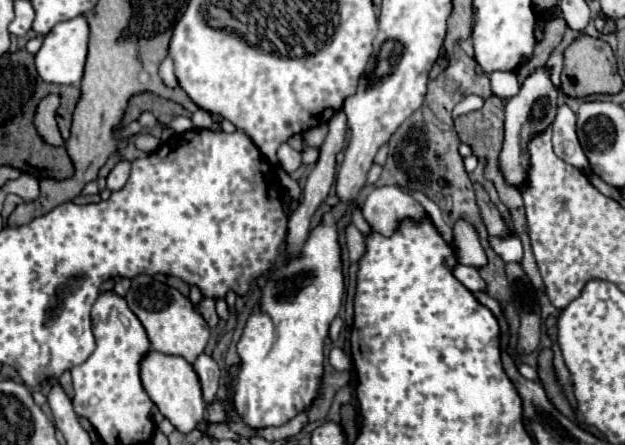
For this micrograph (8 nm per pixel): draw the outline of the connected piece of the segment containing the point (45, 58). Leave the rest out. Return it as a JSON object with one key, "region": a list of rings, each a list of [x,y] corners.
{"region":[[[77,16],[73,20],[57,24],[43,38],[41,50],[35,54],[35,64],[37,64],[39,76],[51,84],[77,86],[83,78],[83,66],[85,66],[85,56],[87,56],[87,36],[89,36],[89,26],[87,26],[85,16]]]}

